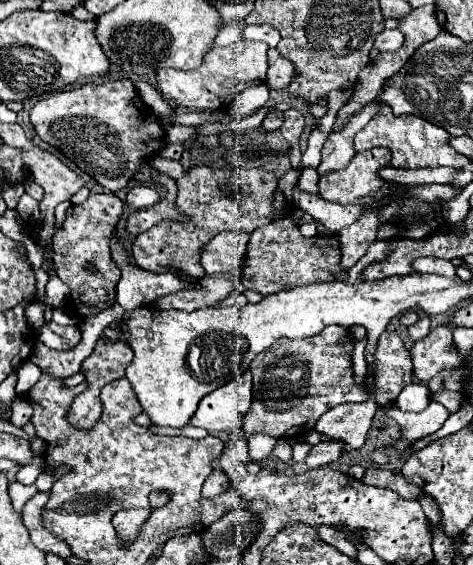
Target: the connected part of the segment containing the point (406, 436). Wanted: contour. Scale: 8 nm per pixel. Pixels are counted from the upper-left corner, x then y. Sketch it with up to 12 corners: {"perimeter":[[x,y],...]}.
{"perimeter":[[432,401],[420,413],[394,409],[402,449],[436,433],[452,413]]}

